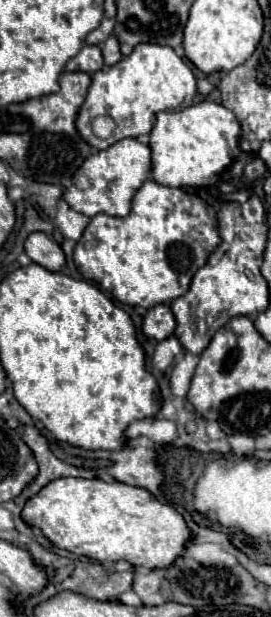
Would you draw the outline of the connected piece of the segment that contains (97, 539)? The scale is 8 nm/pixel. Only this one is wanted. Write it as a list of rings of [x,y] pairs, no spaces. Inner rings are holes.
[[[75,477],[51,481],[27,501],[23,519],[31,527],[39,527],[59,549],[97,559],[99,563],[123,559],[135,567],[147,569],[169,569],[193,537],[185,519],[181,521],[181,513],[177,513],[173,505],[157,501],[147,489],[119,481],[105,483]]]

